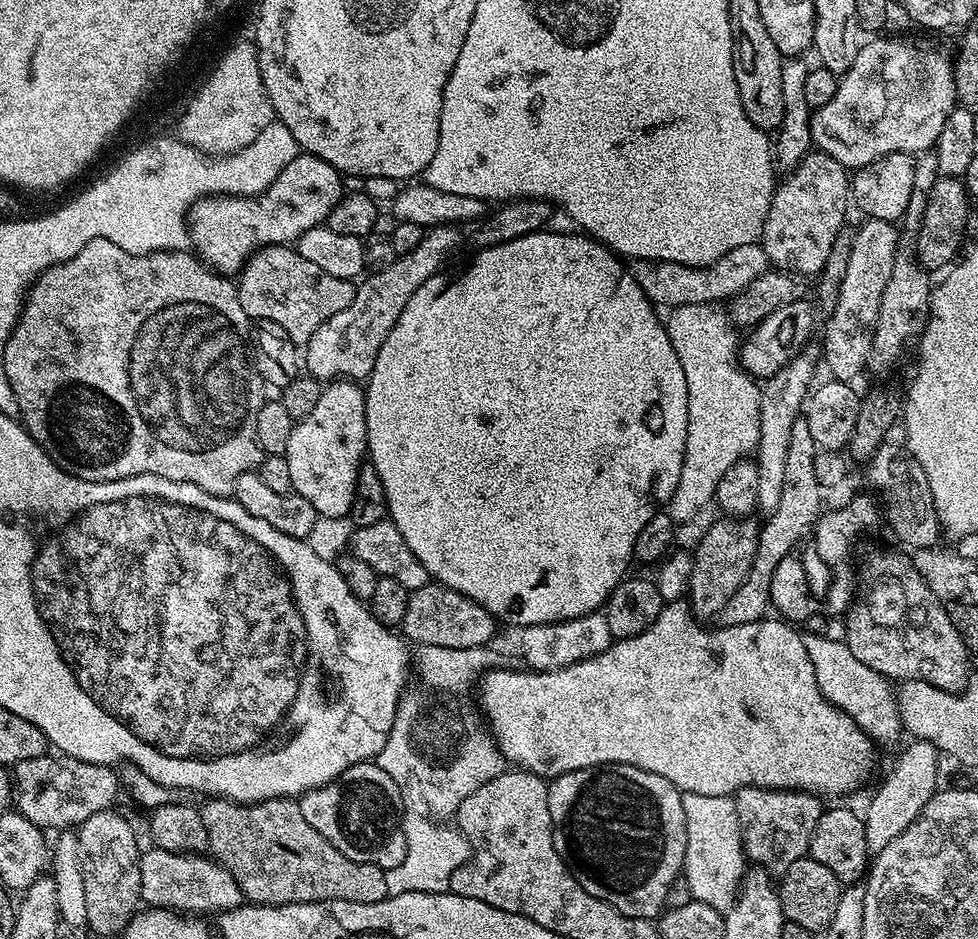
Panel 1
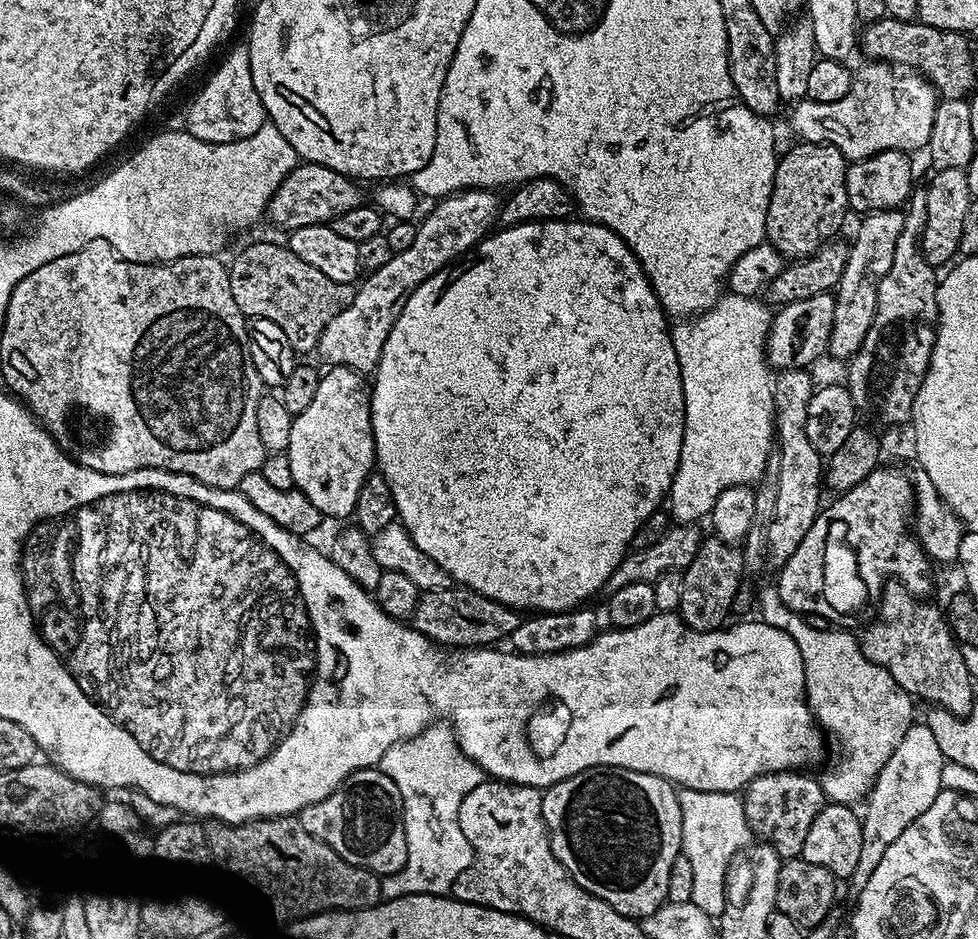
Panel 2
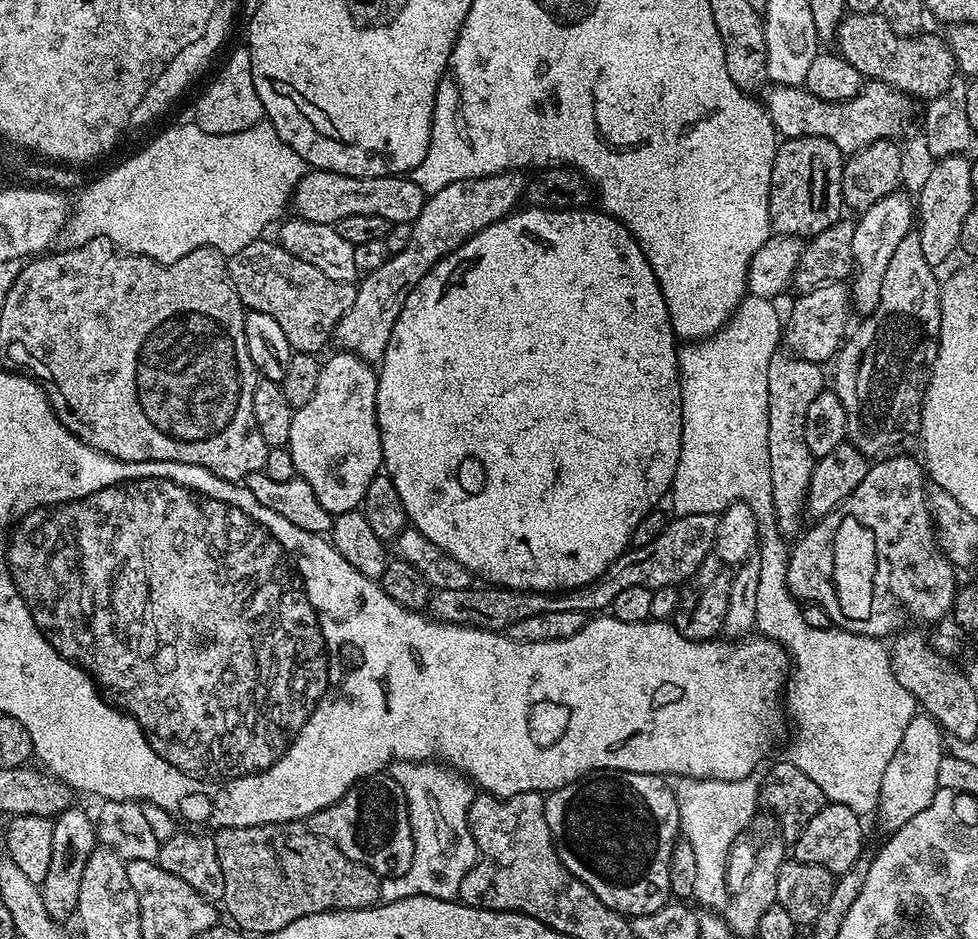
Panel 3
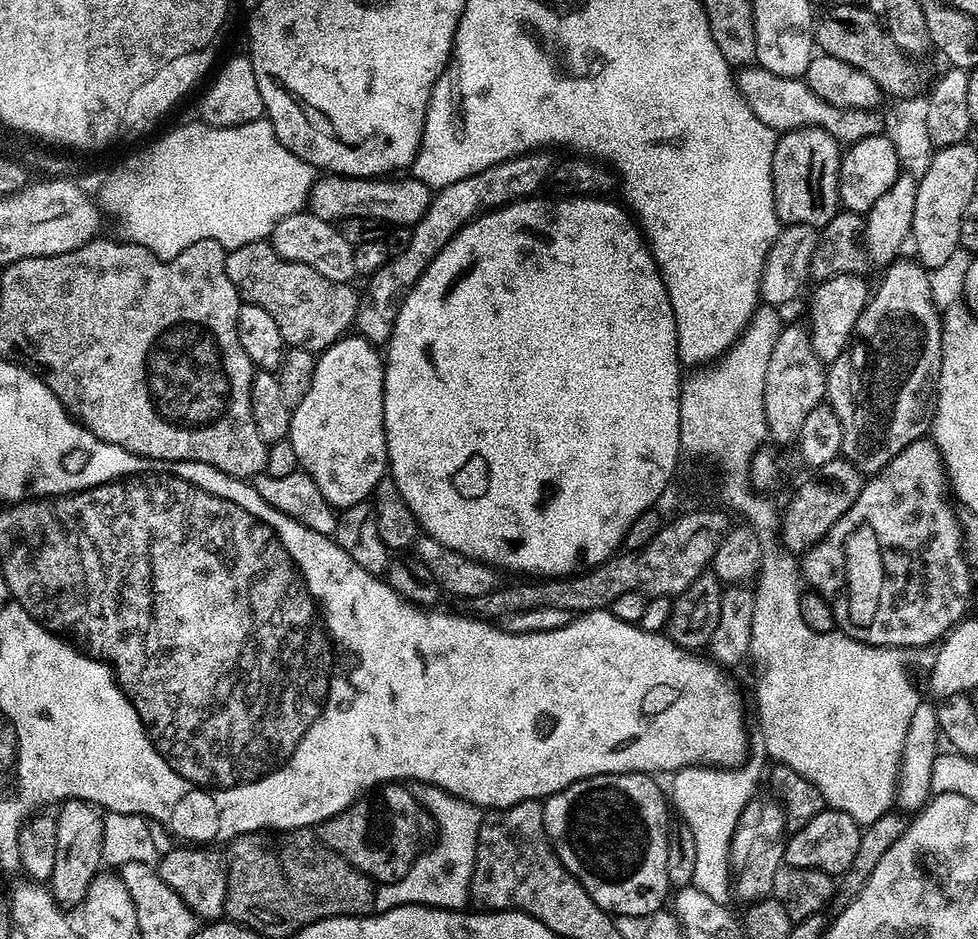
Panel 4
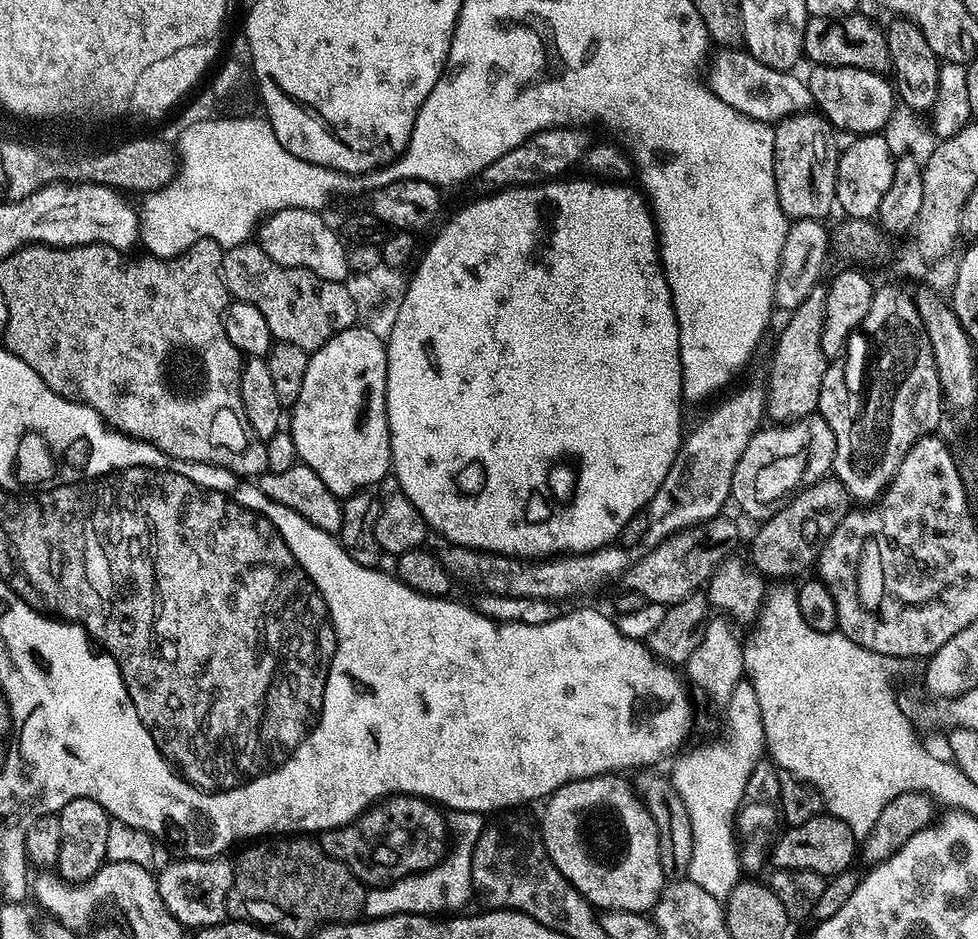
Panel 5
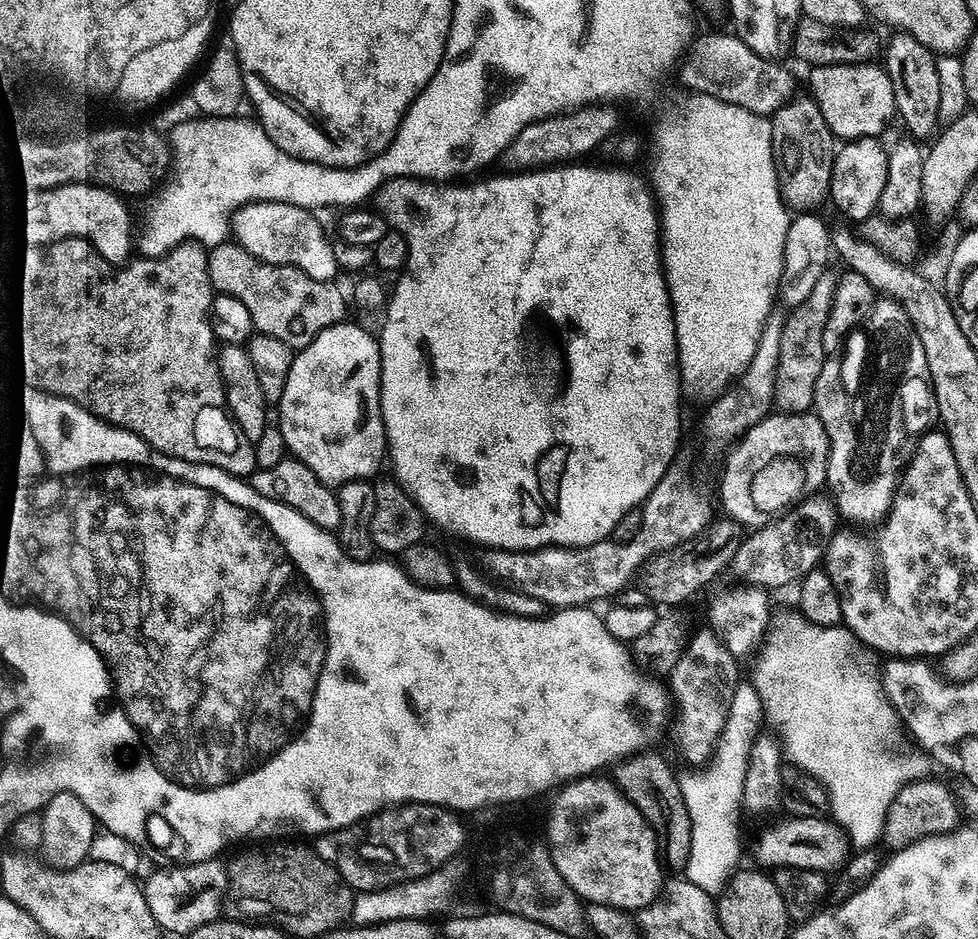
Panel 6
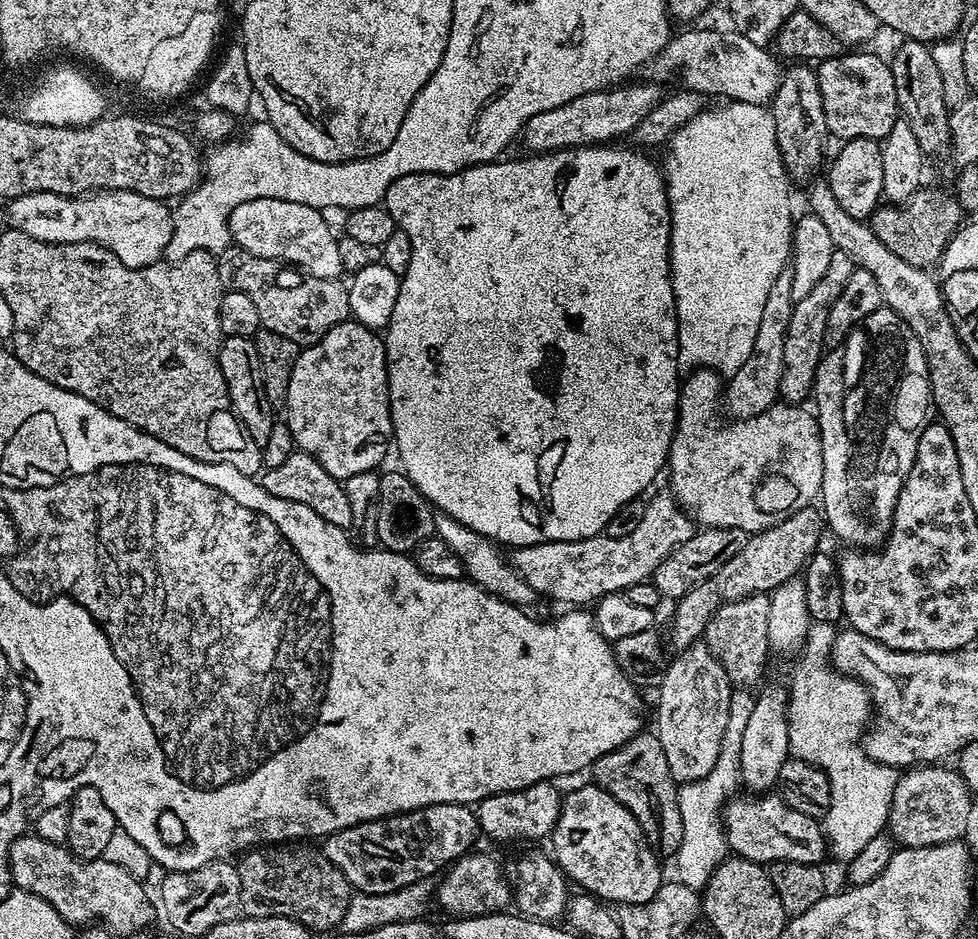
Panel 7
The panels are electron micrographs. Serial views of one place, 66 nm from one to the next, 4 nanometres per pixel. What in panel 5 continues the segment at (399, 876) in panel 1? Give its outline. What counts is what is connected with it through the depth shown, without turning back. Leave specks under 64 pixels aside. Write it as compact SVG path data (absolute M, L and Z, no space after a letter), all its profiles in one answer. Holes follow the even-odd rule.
M452 812L447 817L450 833L450 847L440 863L424 872L416 872L413 876L403 876L393 884L373 887L366 891L363 915L373 920L381 920L384 916L398 914L452 914L468 899L473 899L472 890L472 859L474 846L486 826L486 820L478 812Z

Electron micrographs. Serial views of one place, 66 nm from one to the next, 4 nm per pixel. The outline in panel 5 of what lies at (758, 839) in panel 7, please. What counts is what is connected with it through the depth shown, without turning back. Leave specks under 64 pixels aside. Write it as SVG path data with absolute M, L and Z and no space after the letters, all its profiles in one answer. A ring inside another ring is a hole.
M821 814L810 818L810 822L793 824L779 833L772 847L770 860L776 868L814 870L819 876L831 878L853 867L852 859L858 856L858 837L838 817Z

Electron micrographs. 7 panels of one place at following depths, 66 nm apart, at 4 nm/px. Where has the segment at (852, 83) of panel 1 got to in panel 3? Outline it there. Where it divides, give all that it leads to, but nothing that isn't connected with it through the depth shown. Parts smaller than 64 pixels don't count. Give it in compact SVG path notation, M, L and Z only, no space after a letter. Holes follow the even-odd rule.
M868 80L861 87L860 95L852 100L830 104L827 100L810 94L803 87L782 88L772 86L767 89L766 107L777 133L781 137L817 136L826 138L838 146L838 150L851 154L870 146L879 140L899 137L908 115L912 112L913 101L905 93L880 80Z

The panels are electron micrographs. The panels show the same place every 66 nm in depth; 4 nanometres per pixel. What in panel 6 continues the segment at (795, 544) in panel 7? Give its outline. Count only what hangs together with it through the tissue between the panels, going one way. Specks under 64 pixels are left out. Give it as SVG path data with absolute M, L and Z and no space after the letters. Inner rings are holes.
M809 494L799 504L779 513L767 524L759 527L741 539L731 569L742 576L743 581L751 582L765 590L795 585L824 559L828 541L838 530L838 507L831 495Z

